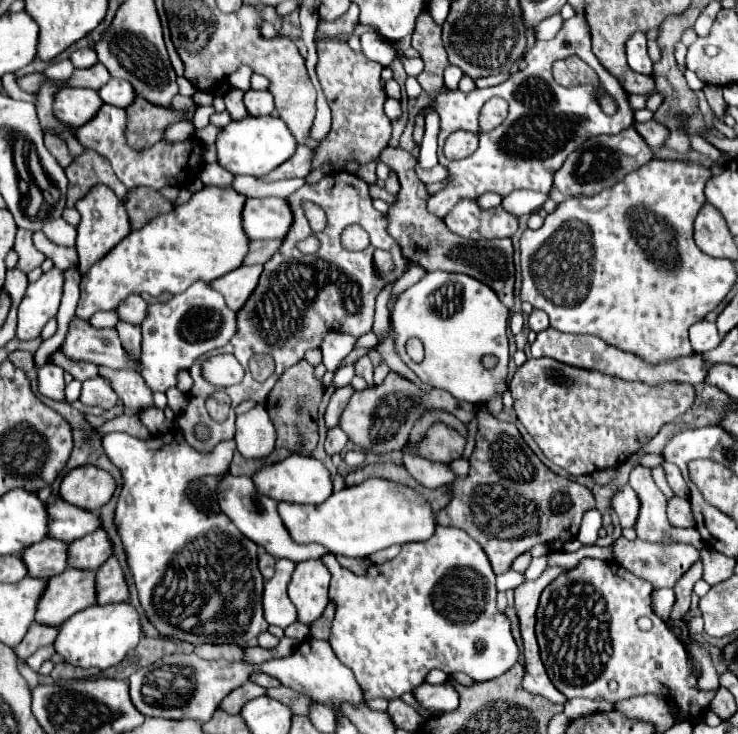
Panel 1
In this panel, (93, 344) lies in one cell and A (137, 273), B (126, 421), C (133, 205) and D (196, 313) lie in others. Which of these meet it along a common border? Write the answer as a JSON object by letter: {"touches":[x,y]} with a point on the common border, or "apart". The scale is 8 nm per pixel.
{"A":{"touches":[124,345]},"B":"apart","C":"apart","D":{"touches":[140,365]}}

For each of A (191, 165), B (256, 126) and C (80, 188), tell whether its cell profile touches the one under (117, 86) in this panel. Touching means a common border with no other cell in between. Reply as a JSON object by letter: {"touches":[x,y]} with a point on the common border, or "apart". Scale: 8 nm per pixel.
{"A":{"touches":[114,105]},"B":"apart","C":"apart"}

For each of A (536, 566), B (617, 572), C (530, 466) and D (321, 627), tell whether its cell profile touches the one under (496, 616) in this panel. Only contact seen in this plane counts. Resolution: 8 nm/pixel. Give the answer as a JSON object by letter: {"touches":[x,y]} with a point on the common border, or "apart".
{"A":"apart","B":"apart","C":{"touches":[474,540]},"D":{"touches":[333,618]}}

